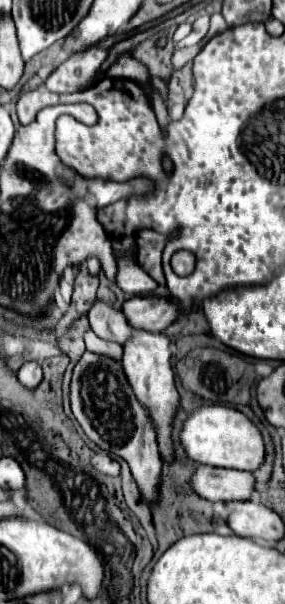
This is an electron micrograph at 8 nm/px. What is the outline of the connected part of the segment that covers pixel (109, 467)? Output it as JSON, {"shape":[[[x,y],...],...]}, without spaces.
{"shape":[[[95,454],[91,458],[91,464],[95,464],[95,468],[99,468],[99,472],[107,474],[107,476],[119,476],[121,474],[121,466],[117,460],[113,460],[107,454]]]}

